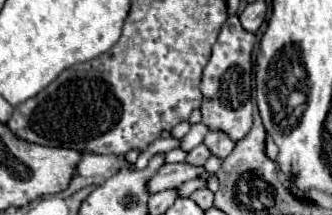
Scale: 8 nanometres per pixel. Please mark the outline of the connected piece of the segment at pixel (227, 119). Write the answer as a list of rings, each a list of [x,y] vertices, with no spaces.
[[[230,16],[226,24],[220,30],[220,36],[212,48],[212,58],[202,74],[202,124],[208,126],[208,130],[220,130],[232,138],[232,142],[238,142],[248,134],[252,128],[252,88],[250,88],[250,74],[252,74],[252,46],[256,42],[256,36],[246,32],[240,26],[238,16]]]

